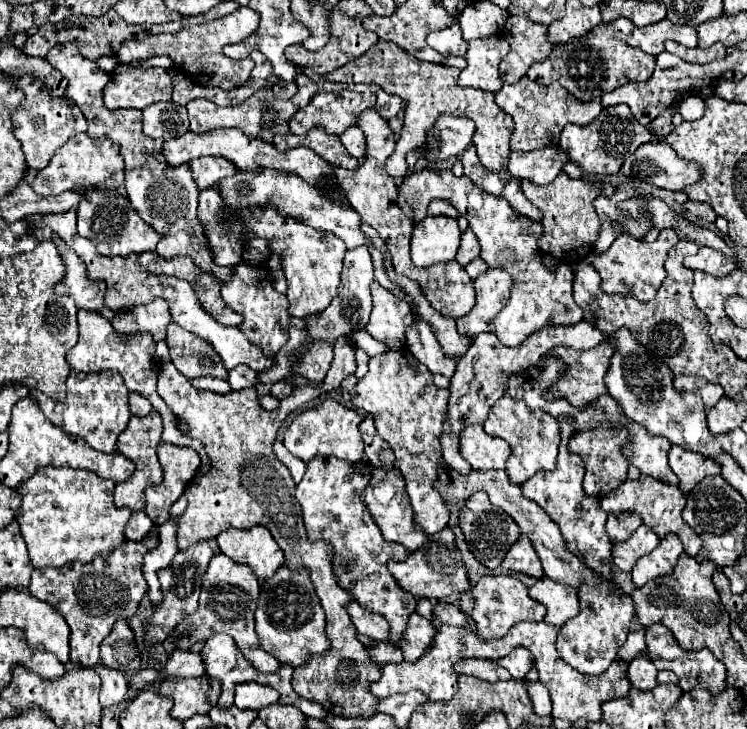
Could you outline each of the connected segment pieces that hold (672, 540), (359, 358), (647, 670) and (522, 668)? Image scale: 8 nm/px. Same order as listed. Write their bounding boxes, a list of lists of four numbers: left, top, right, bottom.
[[632,534,684,588],[354,348,368,378],[628,652,658,690],[498,646,534,680]]

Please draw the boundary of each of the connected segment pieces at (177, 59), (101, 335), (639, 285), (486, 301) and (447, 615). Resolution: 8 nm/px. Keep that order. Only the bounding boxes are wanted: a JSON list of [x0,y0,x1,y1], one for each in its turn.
[[118,6,260,92],[68,310,208,466],[586,228,678,302],[456,270,512,338],[434,602,476,628]]

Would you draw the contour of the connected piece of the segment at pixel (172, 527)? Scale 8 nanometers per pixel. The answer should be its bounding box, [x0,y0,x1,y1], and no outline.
[144,494,188,604]

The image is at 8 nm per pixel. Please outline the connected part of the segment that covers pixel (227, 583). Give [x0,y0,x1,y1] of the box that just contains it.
[164,554,282,674]

